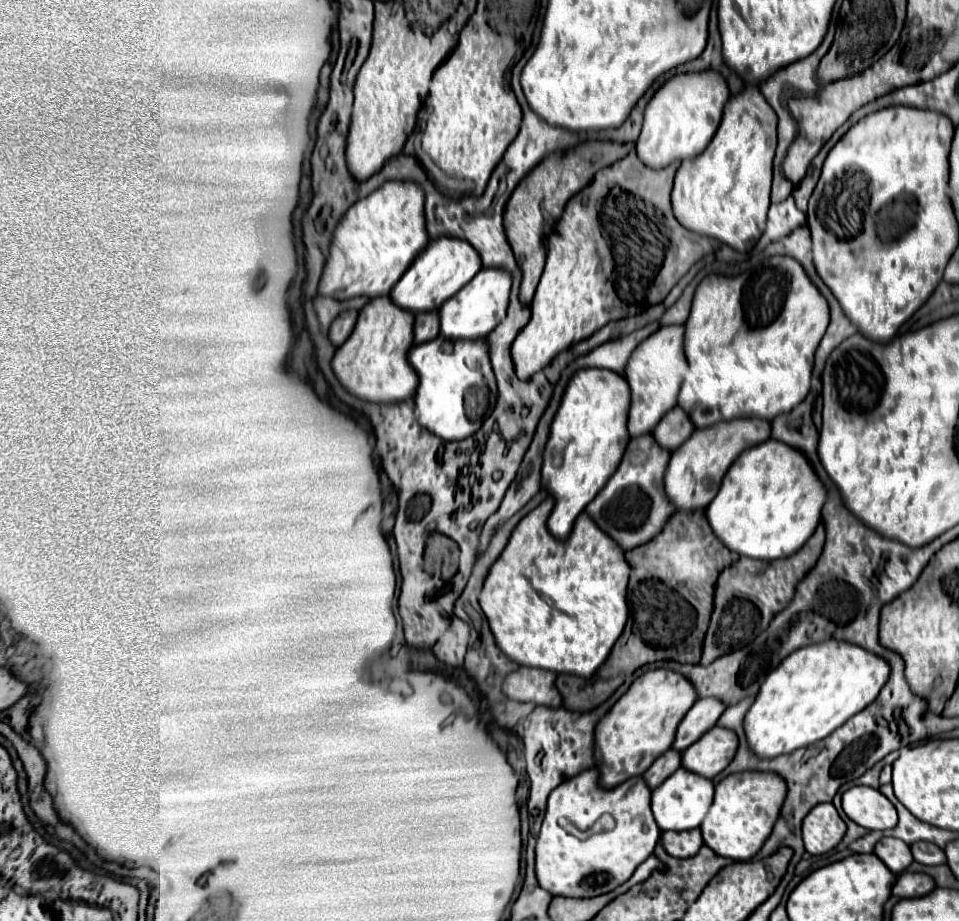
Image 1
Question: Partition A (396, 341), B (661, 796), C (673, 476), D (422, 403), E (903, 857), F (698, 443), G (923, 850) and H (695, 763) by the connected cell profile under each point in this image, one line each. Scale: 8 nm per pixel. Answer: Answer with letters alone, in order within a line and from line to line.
A
B
C F
D
E
G
H

